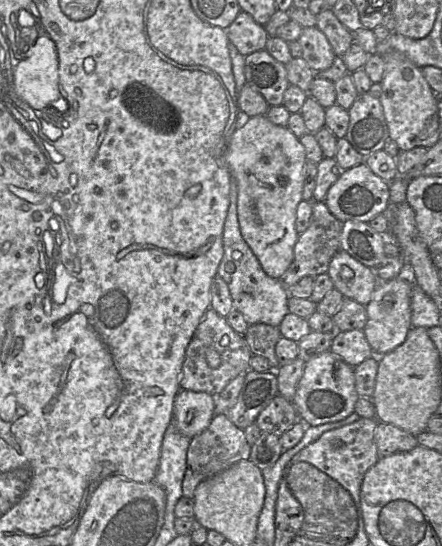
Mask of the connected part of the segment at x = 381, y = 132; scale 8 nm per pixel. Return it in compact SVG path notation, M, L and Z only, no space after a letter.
M369 93L358 95L348 110L349 127L345 139L364 158L383 150L389 130L380 100Z

